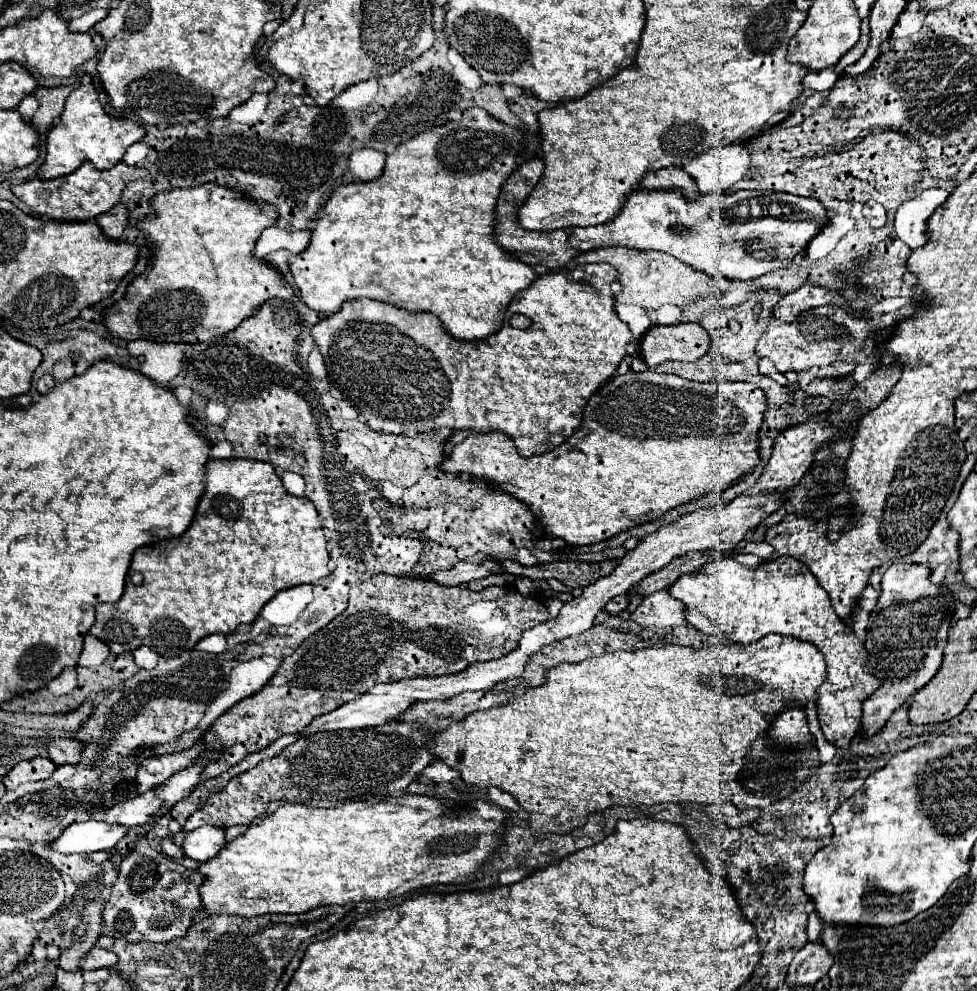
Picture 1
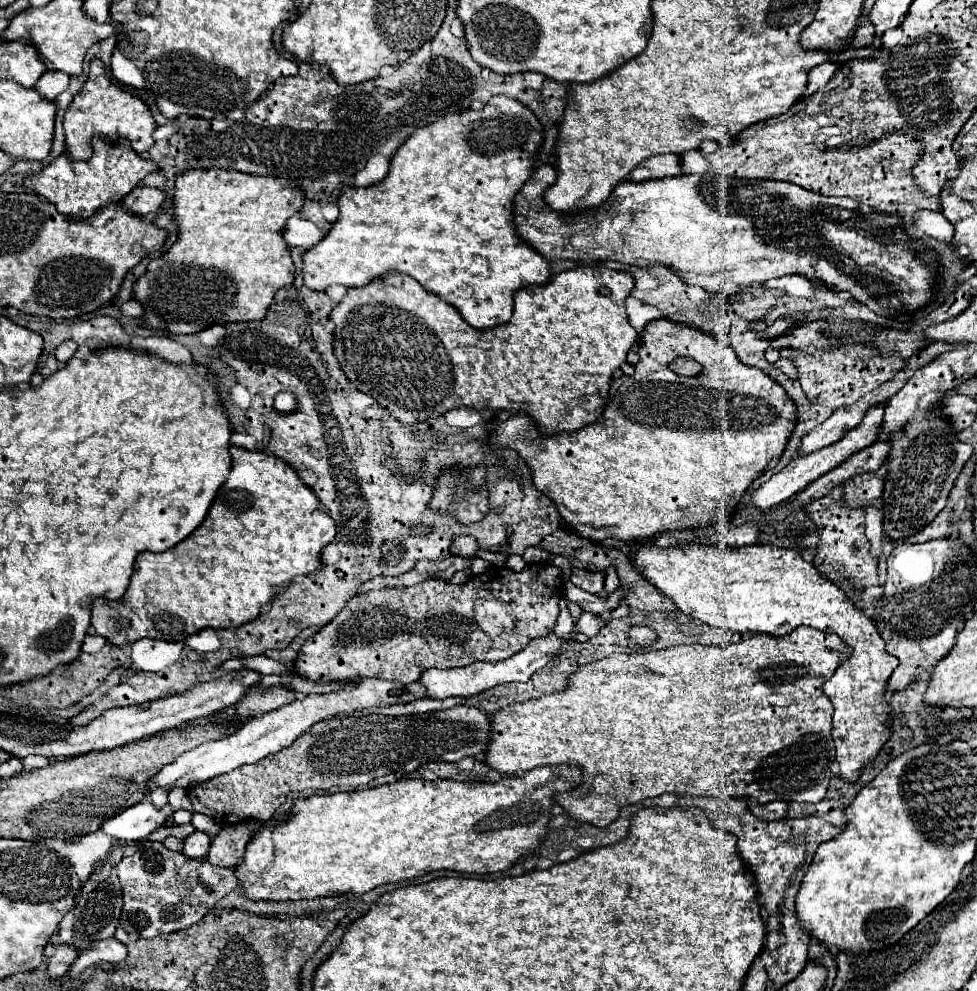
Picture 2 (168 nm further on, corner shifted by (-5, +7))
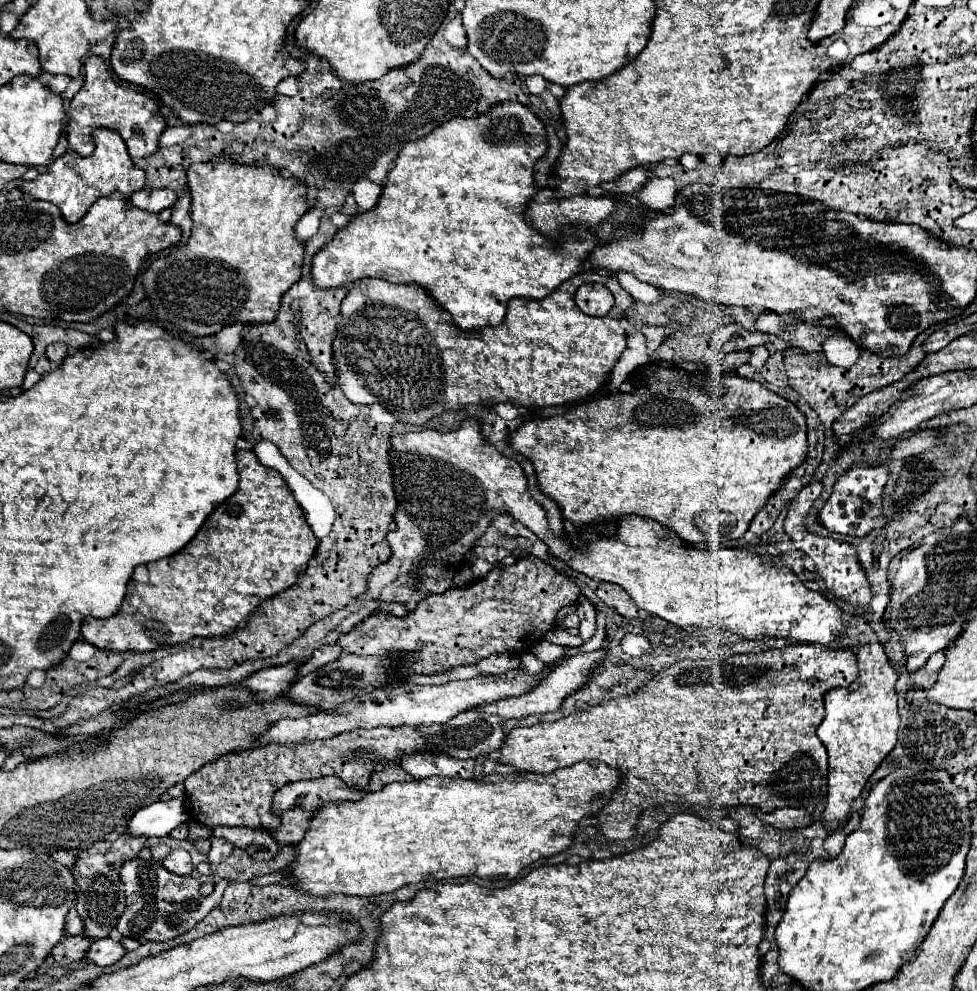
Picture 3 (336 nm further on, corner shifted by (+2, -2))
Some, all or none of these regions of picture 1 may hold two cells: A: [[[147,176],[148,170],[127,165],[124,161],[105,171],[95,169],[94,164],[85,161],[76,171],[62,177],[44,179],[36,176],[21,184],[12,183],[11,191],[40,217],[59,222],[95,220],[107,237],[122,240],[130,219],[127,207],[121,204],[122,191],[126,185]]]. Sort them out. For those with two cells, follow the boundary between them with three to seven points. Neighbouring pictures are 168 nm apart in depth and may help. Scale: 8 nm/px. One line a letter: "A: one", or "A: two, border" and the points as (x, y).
A: two, border (120, 203), (116, 203), (94, 219)

